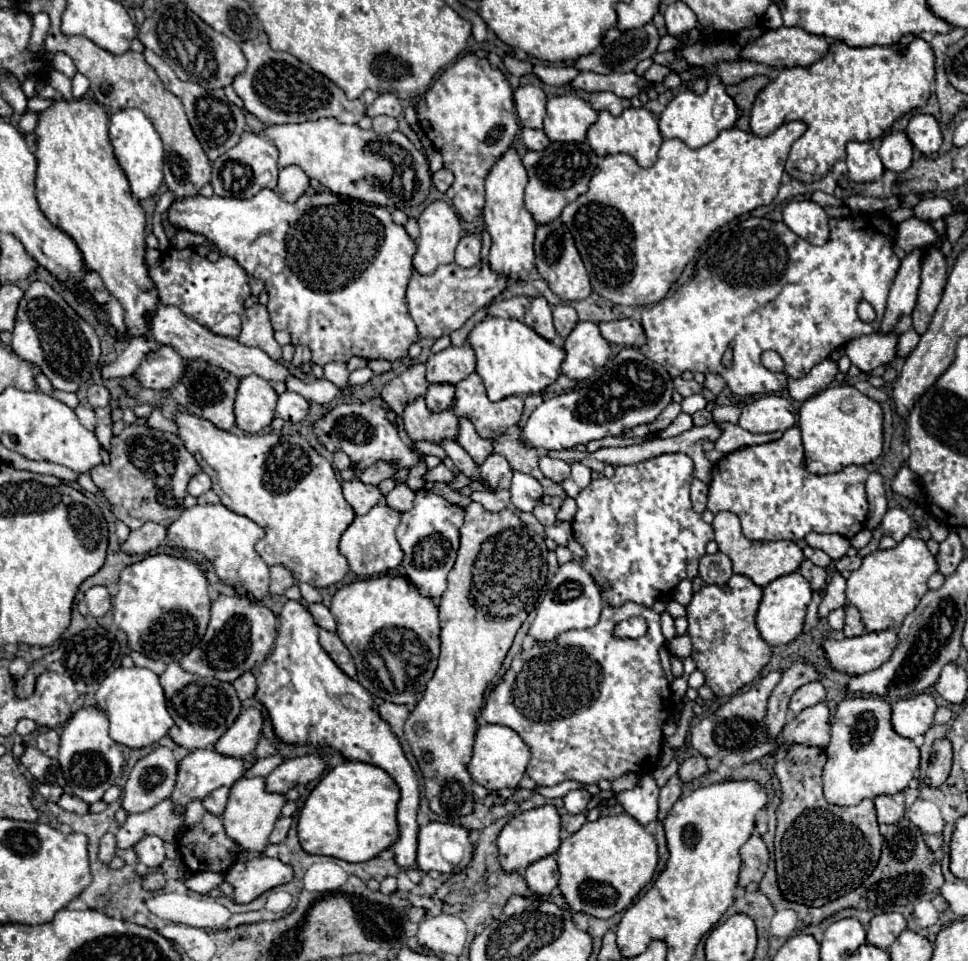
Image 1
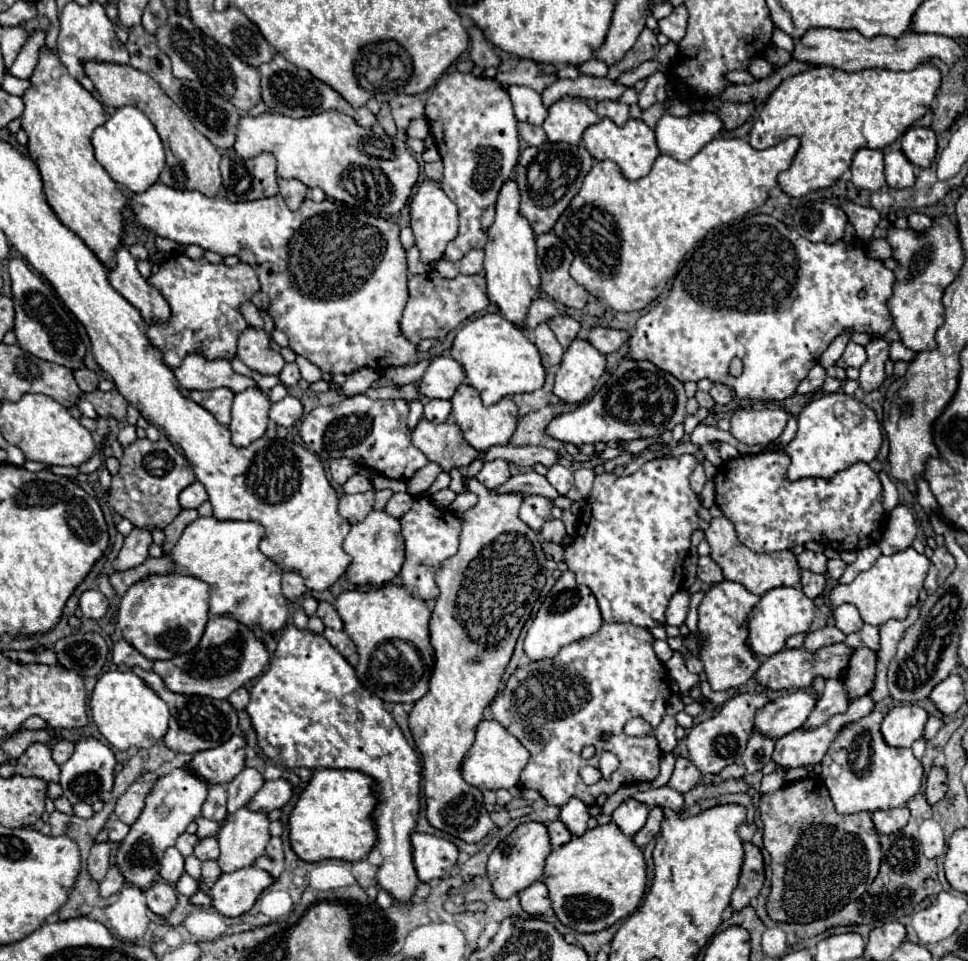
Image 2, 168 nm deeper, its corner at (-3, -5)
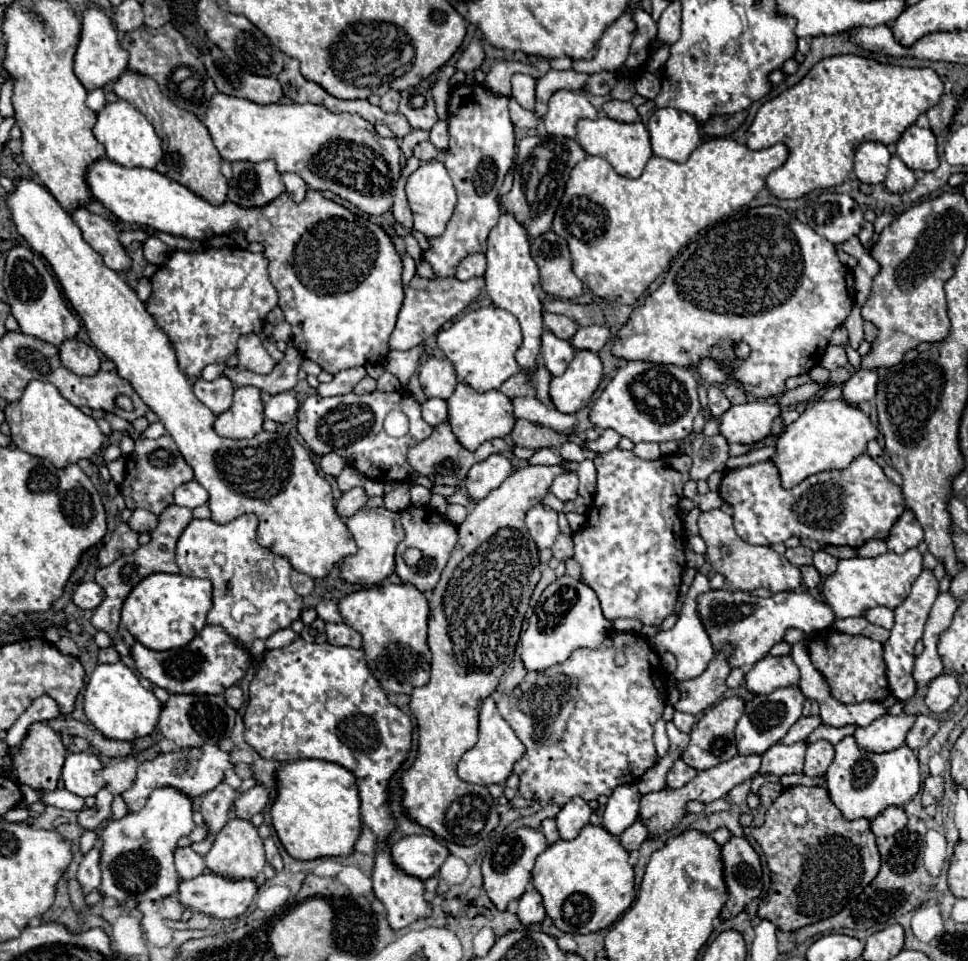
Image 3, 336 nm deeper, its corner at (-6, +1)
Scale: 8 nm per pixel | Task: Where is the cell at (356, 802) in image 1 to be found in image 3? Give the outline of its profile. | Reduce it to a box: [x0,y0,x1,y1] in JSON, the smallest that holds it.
[270,759,362,861]

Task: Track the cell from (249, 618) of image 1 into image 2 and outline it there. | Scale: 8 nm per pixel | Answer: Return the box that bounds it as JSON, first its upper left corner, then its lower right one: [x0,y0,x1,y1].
[153,615,269,699]

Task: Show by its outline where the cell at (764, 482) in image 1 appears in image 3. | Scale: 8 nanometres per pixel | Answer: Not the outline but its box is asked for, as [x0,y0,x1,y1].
[720,453,904,549]

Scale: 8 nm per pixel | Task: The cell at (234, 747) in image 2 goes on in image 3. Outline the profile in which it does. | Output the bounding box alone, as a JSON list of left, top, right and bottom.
[122,745,234,813]

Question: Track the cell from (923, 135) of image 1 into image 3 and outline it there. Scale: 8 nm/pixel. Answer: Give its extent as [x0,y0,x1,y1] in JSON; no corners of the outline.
[896,125,938,171]

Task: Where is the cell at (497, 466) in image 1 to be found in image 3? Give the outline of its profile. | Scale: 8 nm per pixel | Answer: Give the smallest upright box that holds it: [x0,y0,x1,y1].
[464,453,512,503]

